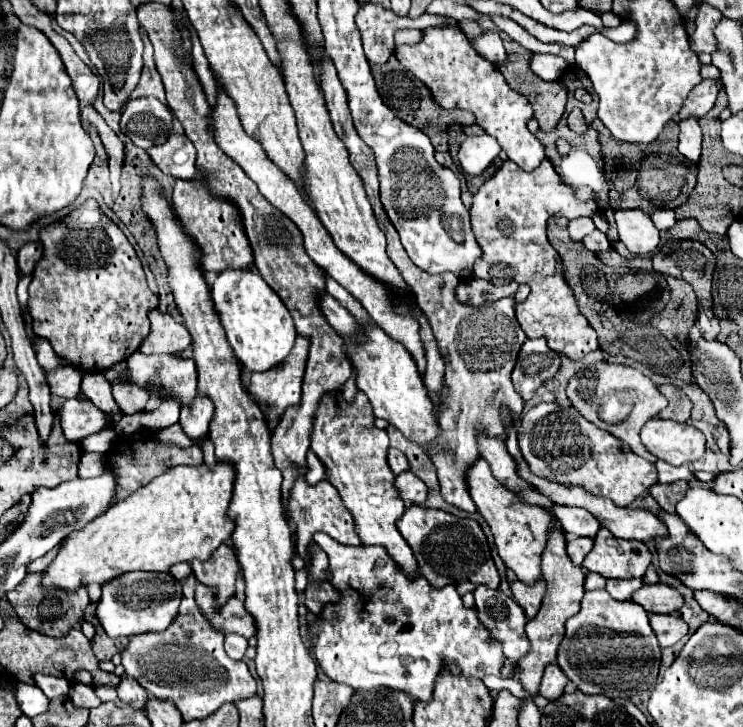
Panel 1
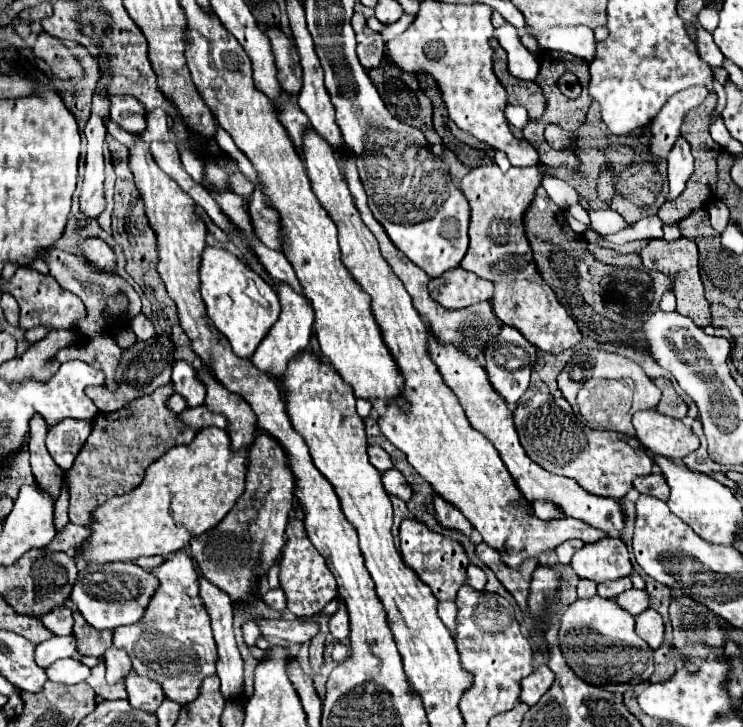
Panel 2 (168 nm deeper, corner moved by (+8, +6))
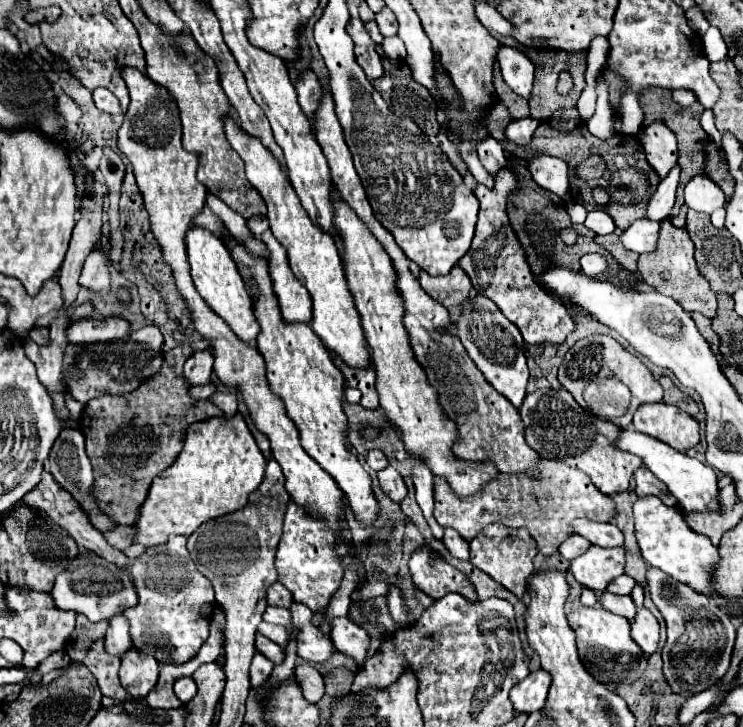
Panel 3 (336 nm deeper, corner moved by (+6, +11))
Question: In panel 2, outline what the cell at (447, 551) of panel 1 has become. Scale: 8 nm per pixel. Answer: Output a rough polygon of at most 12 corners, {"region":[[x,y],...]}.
{"region":[[415,519],[401,523],[405,565],[437,601],[485,589],[463,547]]}

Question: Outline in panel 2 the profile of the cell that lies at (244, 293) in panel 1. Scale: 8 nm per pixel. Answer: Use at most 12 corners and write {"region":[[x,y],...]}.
{"region":[[223,247],[201,253],[201,297],[237,357],[279,317],[273,287]]}

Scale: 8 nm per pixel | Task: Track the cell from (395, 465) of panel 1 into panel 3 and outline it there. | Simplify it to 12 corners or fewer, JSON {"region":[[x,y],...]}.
{"region":[[369,450],[367,464],[373,470],[383,470],[389,460],[381,450]]}

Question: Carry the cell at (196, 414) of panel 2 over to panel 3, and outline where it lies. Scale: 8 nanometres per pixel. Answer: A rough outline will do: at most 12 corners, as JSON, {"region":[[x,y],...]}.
{"region":[[215,392],[209,400],[223,410],[223,418],[237,414],[237,398],[231,392]]}

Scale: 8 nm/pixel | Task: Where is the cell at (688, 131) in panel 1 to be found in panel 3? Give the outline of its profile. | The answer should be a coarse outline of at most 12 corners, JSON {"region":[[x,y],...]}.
{"region":[[679,164],[649,198],[647,218],[665,220],[675,204]]}

